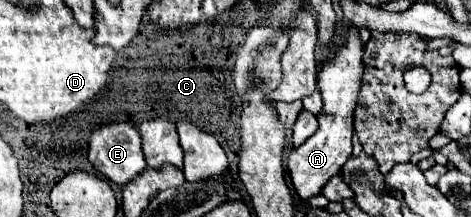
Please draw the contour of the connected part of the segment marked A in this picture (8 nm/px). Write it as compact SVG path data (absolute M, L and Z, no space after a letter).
M356 25L338 27L336 33L342 33L336 43L332 43L332 55L328 55L328 63L318 71L318 87L324 99L324 111L318 115L318 131L306 139L300 147L292 149L288 155L288 173L292 185L300 199L308 199L318 195L324 183L340 173L340 167L352 155L352 135L354 135L354 109L358 105L358 93L362 87L364 73L364 45L360 41L360 29Z

